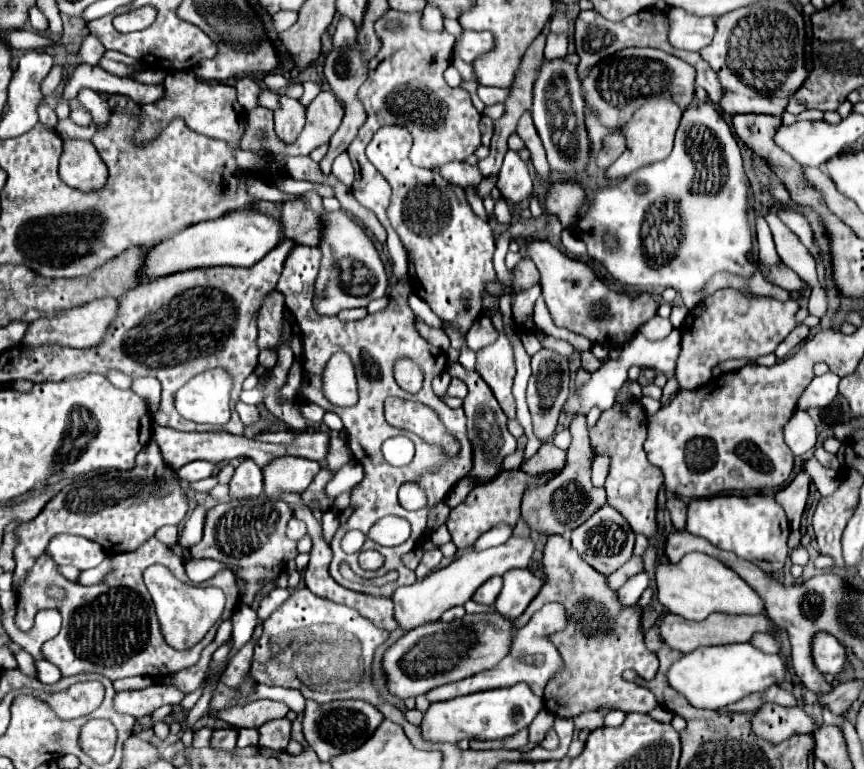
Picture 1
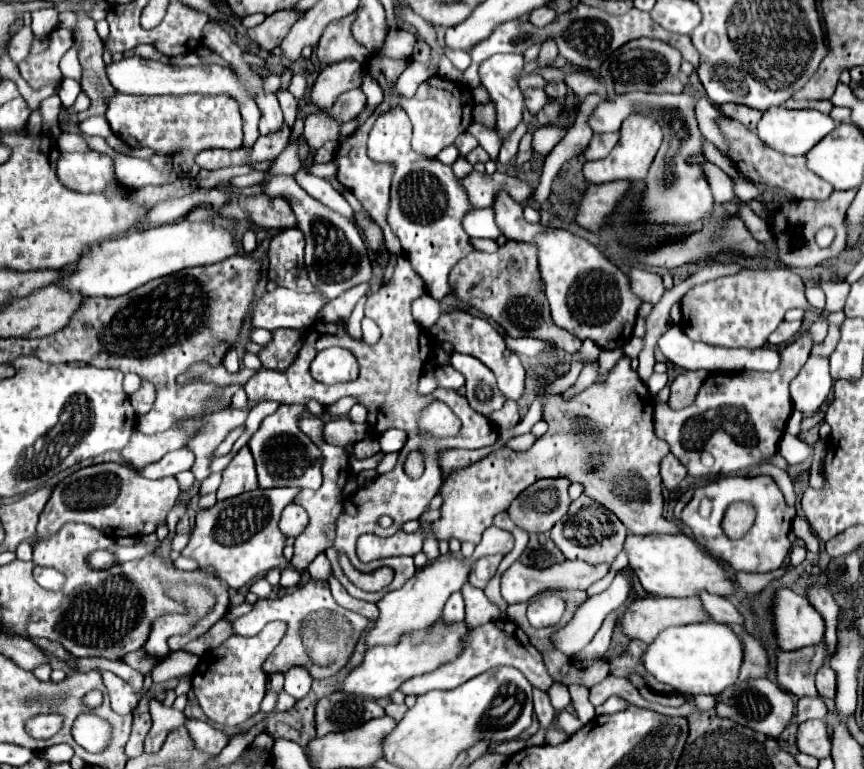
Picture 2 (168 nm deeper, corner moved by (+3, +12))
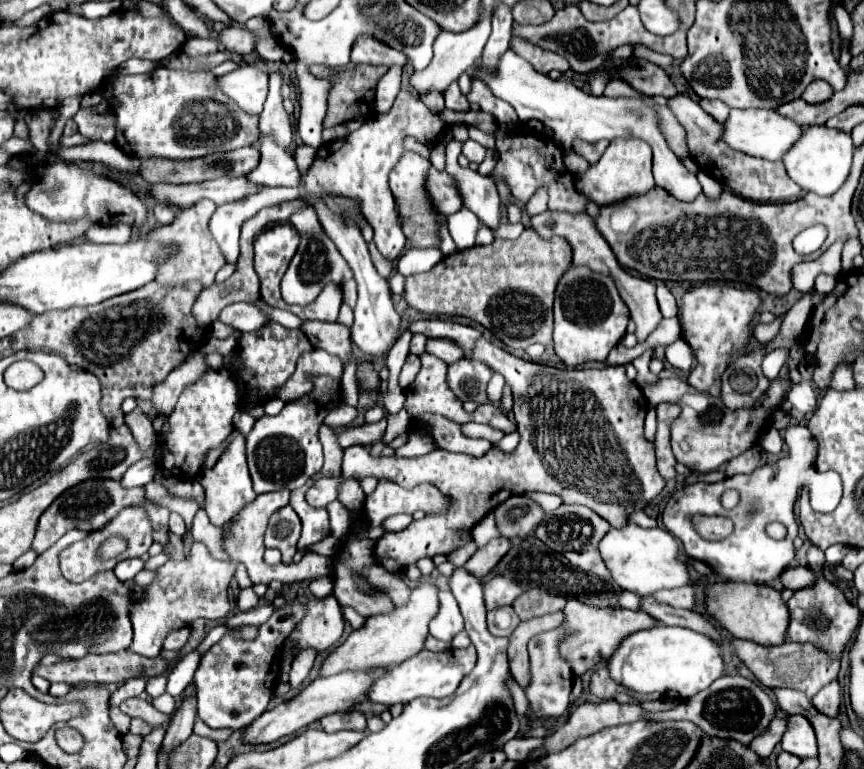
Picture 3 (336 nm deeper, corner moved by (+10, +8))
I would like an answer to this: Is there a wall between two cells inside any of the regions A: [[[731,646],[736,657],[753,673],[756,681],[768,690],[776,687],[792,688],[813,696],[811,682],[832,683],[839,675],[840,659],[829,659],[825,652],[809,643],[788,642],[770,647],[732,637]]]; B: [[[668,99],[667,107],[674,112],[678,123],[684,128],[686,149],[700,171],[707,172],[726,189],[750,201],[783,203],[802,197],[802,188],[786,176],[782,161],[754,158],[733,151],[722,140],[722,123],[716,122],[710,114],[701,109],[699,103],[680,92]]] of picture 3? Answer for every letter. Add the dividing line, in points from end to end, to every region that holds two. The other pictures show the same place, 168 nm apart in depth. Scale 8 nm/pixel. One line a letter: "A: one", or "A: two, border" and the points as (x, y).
A: one
B: one

